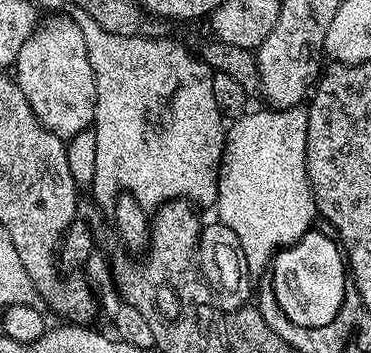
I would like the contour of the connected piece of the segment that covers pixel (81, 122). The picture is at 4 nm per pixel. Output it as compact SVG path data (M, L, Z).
M69 16L58 17L51 25L39 24L34 33L20 47L20 55L16 59L18 73L16 80L18 86L24 91L32 111L38 122L48 131L52 131L57 137L71 139L77 133L82 133L91 128L94 123L94 104L96 103L96 83L94 82L94 69L90 66L90 60L84 47L84 35L80 27Z

